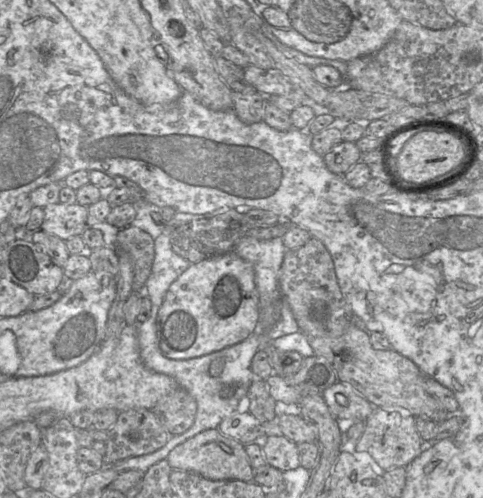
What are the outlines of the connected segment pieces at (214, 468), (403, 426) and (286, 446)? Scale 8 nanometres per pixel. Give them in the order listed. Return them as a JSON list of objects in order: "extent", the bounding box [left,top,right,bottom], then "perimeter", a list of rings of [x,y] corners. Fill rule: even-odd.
[{"extent":[168,428,254,482],"perimeter":[[[218,428],[204,430],[174,447],[168,454],[168,464],[174,470],[197,473],[210,480],[241,480],[253,482],[254,473],[245,445],[223,435]]]},{"extent":[354,408,425,471],"perimeter":[[[374,408],[365,421],[363,434],[354,446],[354,452],[367,452],[383,471],[388,471],[397,467],[406,468],[425,446],[416,430],[413,416],[397,410]]]},{"extent":[261,435,300,471],"perimeter":[[[283,435],[265,438],[261,449],[266,463],[280,471],[288,471],[300,466],[297,444]]]}]

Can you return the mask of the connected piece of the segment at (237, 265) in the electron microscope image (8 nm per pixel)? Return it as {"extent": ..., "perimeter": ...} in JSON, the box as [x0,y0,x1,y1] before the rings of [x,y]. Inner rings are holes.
{"extent":[156,252,259,359],"perimeter":[[[235,252],[190,266],[168,288],[156,318],[157,344],[163,356],[192,359],[244,341],[259,319],[259,296],[253,266]]]}

